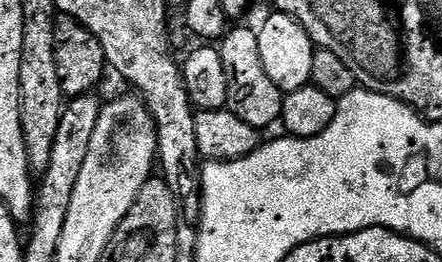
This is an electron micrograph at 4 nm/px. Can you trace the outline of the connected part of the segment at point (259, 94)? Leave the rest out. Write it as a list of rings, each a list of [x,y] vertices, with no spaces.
[[[239,24],[228,29],[218,43],[217,49],[221,56],[221,64],[225,64],[225,76],[229,80],[229,96],[226,109],[232,110],[245,124],[253,124],[256,128],[271,126],[280,121],[283,116],[284,91],[269,80],[269,72],[265,72],[265,64],[261,64],[261,48],[259,36],[254,29]]]

